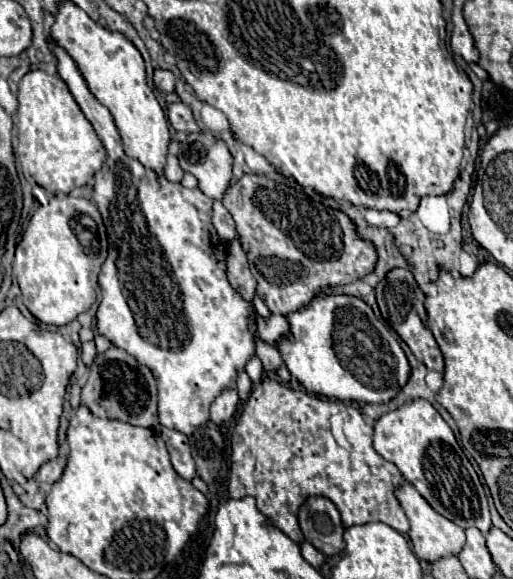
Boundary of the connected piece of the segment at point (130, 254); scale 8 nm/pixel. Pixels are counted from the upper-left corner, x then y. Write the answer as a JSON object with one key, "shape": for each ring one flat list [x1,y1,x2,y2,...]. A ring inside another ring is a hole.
{"shape":[[50,40,50,44,52,44,52,50,54,50,56,58,58,58,56,68,58,68,60,78,68,84,68,88,70,88,74,100,78,102,80,110,84,112,84,116,86,116,86,118,90,120,90,124,94,126,94,130,96,130,96,134,100,136,100,140,102,140,102,144,104,144,104,148,106,148,106,154,108,154,108,160,106,160,106,164,102,166,102,170,94,174,94,194,92,194,92,200,96,202,96,206,98,206,100,212,102,212,104,226,106,226,106,232,108,232,108,244,110,244,110,246,108,246,108,258,106,258,104,268,102,268,102,272,100,272,102,302,100,302,98,314,96,314,96,318,98,318,98,332,100,332,102,336,106,336,114,346,124,348,128,354,132,354,136,360,140,360,140,364,152,368,152,372,154,372,154,376,156,376,156,382,158,382,158,418,160,418,160,424,166,426,166,428,178,430,178,432,182,432,182,434,192,434,196,428,200,428,202,424,206,424,206,420,208,420,208,410,210,410,212,400,214,400,220,392,224,392,224,388,232,388,232,384,234,384,238,372,244,370,246,362,248,362,250,356,254,354,254,338,252,338,252,334,250,334,250,330,248,330,248,322,250,322,250,320,248,320,248,314,250,314,254,308,252,308,250,302,242,300,242,298,234,292,234,288,230,286,230,282,228,282,228,278,226,278,226,262,224,262,224,258,226,258,226,246,224,246,224,242,218,238,218,234,216,234,216,230,214,230,214,226,212,226,212,200,210,200,206,194,202,194,200,188,188,190,188,188,184,188,182,184,174,184,174,182,168,182,168,180,164,180,164,178,158,178,152,170,144,168,138,160,128,158,128,156,124,154,122,138,120,138,120,134,118,134,118,128,116,128,116,124,114,124,114,118,112,118,110,110,108,110,106,106,102,106,102,104,94,98,94,94,90,92,90,88,88,88,84,76,80,74,76,62,68,56,68,52,66,52,58,42,54,42,54,40]]}

